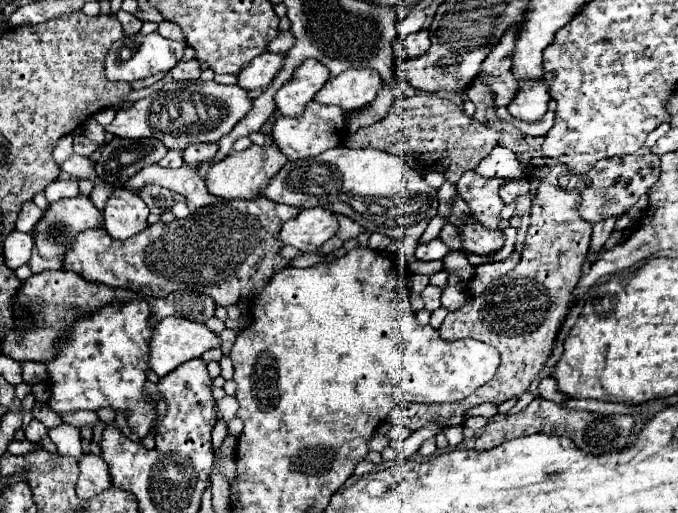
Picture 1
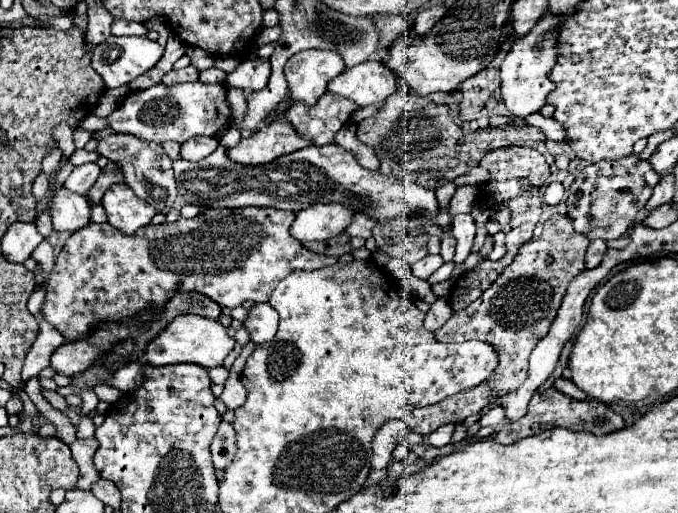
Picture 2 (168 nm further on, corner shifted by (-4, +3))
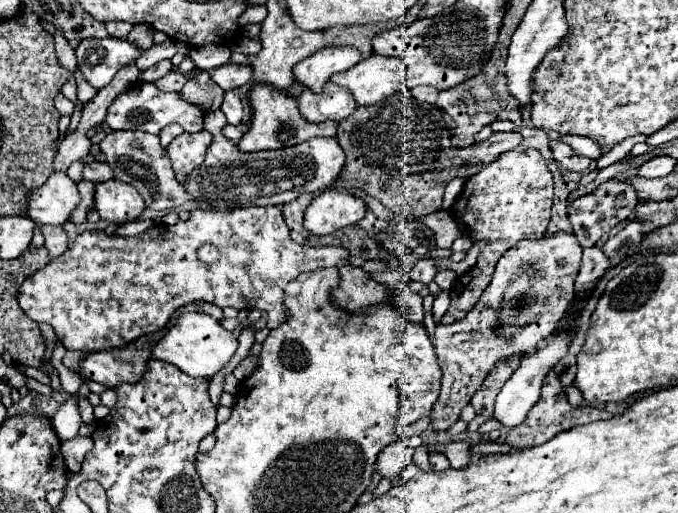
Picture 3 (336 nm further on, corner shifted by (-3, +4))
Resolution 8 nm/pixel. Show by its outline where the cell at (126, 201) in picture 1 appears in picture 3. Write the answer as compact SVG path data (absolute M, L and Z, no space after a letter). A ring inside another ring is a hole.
M113 178L95 184L95 210L103 220L123 224L135 220L145 210L145 202L131 184Z

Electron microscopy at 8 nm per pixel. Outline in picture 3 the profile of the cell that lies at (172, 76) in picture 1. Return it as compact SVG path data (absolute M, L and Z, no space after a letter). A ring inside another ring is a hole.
M171 70L167 76L159 78L155 84L159 90L163 92L179 92L183 86L185 86L185 76L179 72L179 70Z

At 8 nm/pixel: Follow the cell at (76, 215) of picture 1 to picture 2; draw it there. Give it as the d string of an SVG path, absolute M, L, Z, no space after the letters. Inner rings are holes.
M62 187L52 201L52 223L54 223L54 231L58 233L64 233L64 231L74 233L82 229L84 225L90 223L88 201L82 195Z

